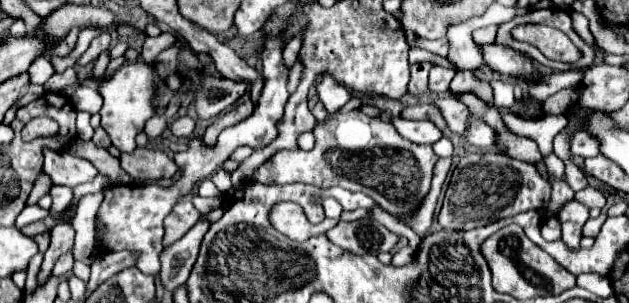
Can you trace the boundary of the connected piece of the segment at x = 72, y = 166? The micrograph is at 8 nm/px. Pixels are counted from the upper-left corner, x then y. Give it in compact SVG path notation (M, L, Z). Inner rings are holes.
M43 149L43 173L47 173L53 185L75 187L79 183L91 181L97 175L97 169L79 157L71 157L67 151L51 151Z

